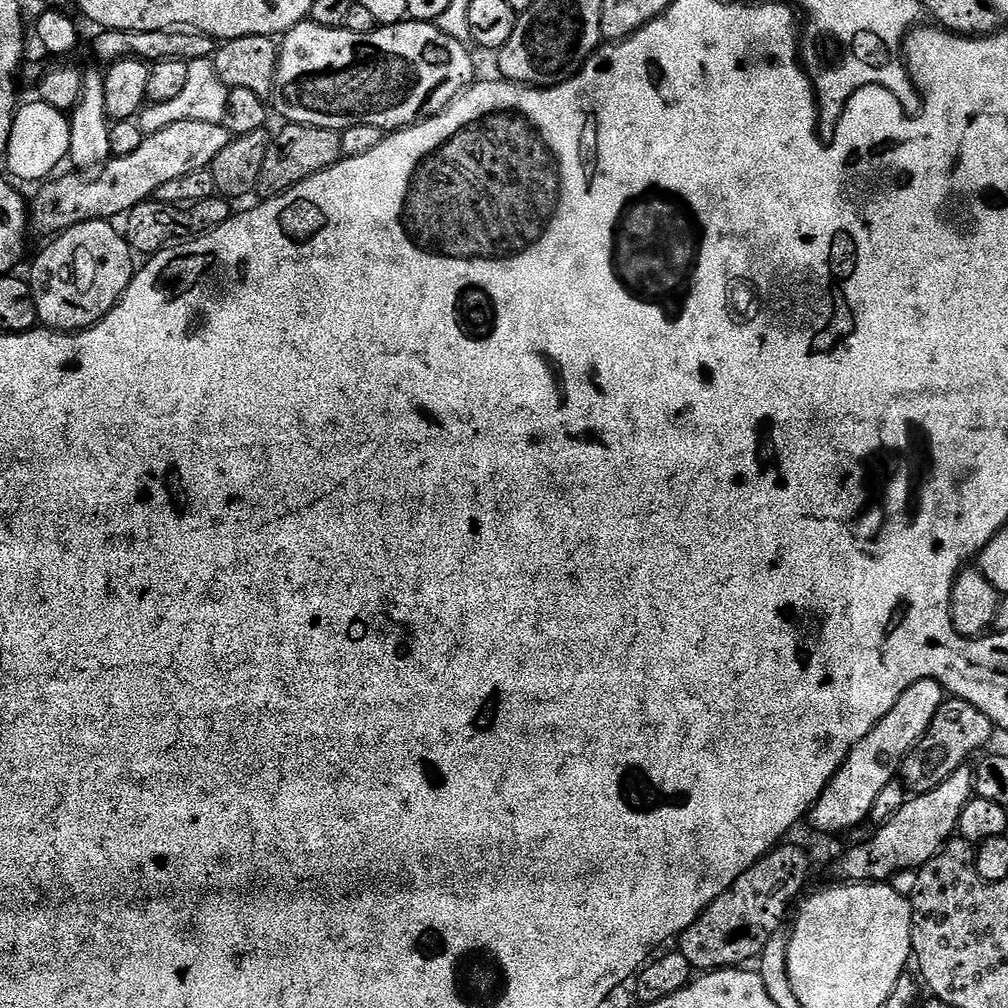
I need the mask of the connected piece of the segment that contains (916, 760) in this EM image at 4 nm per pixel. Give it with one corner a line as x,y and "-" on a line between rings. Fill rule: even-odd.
945,699
938,714
934,714
930,730
926,730
926,734
912,747
910,754
906,754
898,773
899,779
912,794
929,792
942,786
942,782
946,782
946,778
950,778
954,770
969,763
968,755
971,752
984,750
979,748
984,748
991,742
992,732
994,733
994,725
989,713
978,710
978,706
965,700

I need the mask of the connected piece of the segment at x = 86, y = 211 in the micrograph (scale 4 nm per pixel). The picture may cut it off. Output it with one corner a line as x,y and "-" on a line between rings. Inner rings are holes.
174,122
174,126
166,126
166,130
145,136
142,146
138,146
134,154
109,159
93,175
97,175
93,180
87,180
84,174
72,174
76,176
64,176
57,184
45,183
36,201
30,204
31,231
43,238
52,238
87,220
111,221
112,216
123,217
143,200
153,199
158,186
165,182
182,178
182,174
194,174
194,170
211,169
214,158
226,150
233,138
232,133
224,129
223,123

